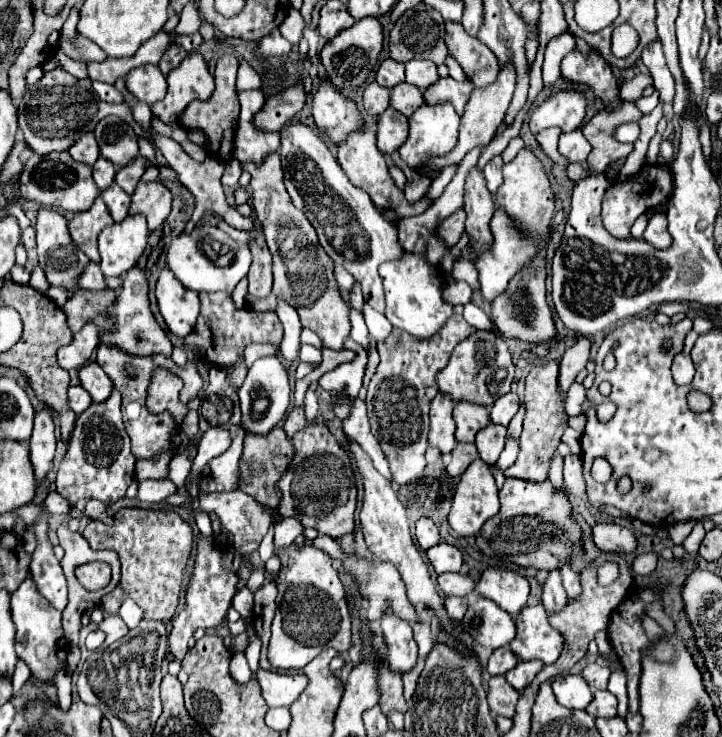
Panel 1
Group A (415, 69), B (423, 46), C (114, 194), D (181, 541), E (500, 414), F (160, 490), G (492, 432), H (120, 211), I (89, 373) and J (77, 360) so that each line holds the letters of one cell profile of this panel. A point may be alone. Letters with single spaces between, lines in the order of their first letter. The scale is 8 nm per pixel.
A
B
C H
D
E
F
G
I
J

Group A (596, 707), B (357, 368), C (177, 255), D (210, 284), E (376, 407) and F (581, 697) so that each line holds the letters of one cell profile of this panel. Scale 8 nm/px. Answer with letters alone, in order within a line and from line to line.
A
B
C D
E
F

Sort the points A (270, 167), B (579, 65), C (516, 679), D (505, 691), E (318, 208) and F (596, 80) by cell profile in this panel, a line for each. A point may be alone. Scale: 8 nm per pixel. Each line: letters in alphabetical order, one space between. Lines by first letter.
A
B F
C
D
E

